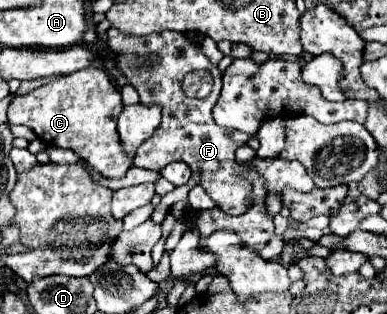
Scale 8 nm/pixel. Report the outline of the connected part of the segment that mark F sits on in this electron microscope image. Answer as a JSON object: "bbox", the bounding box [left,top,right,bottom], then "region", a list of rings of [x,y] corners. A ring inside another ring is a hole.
{"bbox":[108,28,250,214],"region":[[[110,28],[108,48],[116,56],[118,70],[124,74],[128,84],[138,90],[140,104],[144,106],[158,104],[162,108],[162,122],[154,130],[154,134],[138,148],[134,166],[160,172],[170,162],[176,162],[176,160],[186,162],[192,172],[200,174],[198,184],[206,190],[206,194],[216,202],[216,206],[222,212],[226,214],[244,212],[244,208],[248,208],[248,184],[236,178],[242,164],[234,160],[234,152],[238,146],[247,144],[250,136],[237,130],[222,128],[214,122],[212,108],[216,104],[216,98],[220,96],[222,72],[204,56],[202,46],[196,42],[190,42],[180,32],[160,32],[152,36],[124,36],[116,28]],[[192,70],[208,70],[214,76],[212,96],[204,100],[192,100],[184,96],[180,84],[184,74]],[[235,136],[240,138],[238,144],[234,144]]]}

